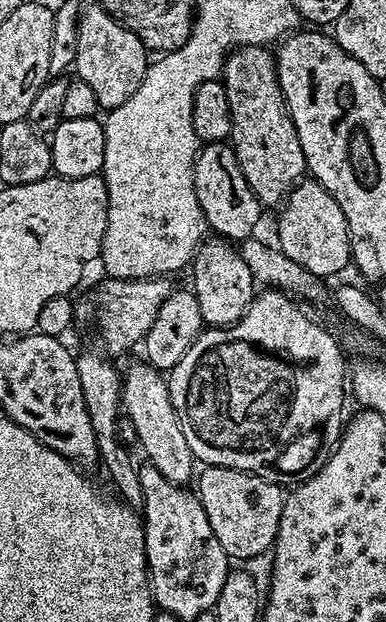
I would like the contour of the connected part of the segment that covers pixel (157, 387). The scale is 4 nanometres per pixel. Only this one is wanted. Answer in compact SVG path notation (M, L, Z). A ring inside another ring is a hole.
M139 362L130 364L128 372L125 370L122 375L120 398L123 414L132 422L132 431L150 466L158 469L166 481L187 484L187 479L192 475L194 456L182 434L182 425L168 392L167 378L157 368L148 366L147 362Z

